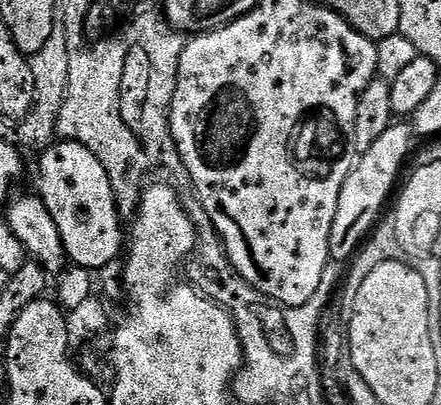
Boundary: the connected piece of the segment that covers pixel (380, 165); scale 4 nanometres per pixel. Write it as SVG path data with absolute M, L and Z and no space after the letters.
M395 123L390 126L372 147L365 150L355 160L354 170L344 179L344 187L340 191L340 203L336 207L336 219L332 223L330 236L331 262L349 262L357 254L360 246L367 240L368 234L379 224L384 210L387 208L386 200L391 200L395 192L394 184L398 181L398 172L410 153L410 137L412 129L409 124Z

